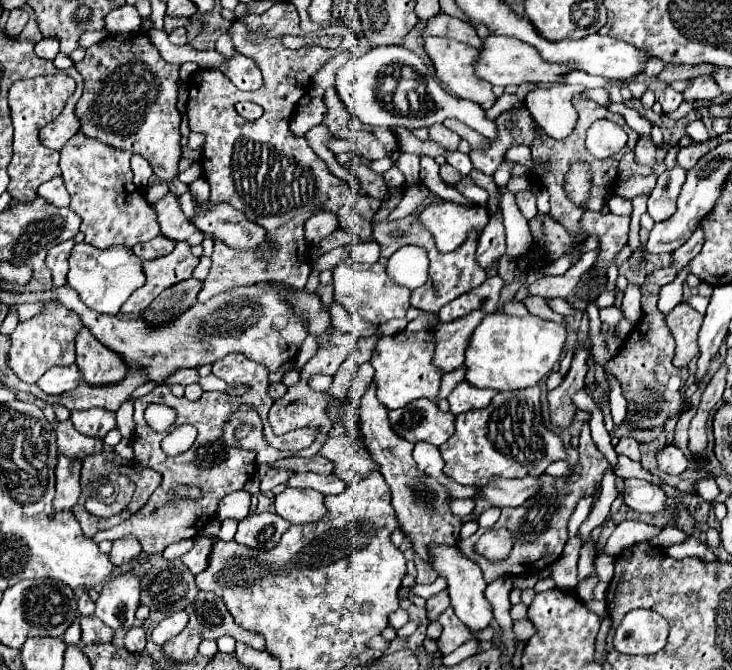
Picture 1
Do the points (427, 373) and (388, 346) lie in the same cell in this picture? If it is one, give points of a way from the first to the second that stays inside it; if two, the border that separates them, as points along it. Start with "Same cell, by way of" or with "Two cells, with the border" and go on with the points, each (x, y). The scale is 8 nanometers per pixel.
Same cell, by way of (415, 351)

